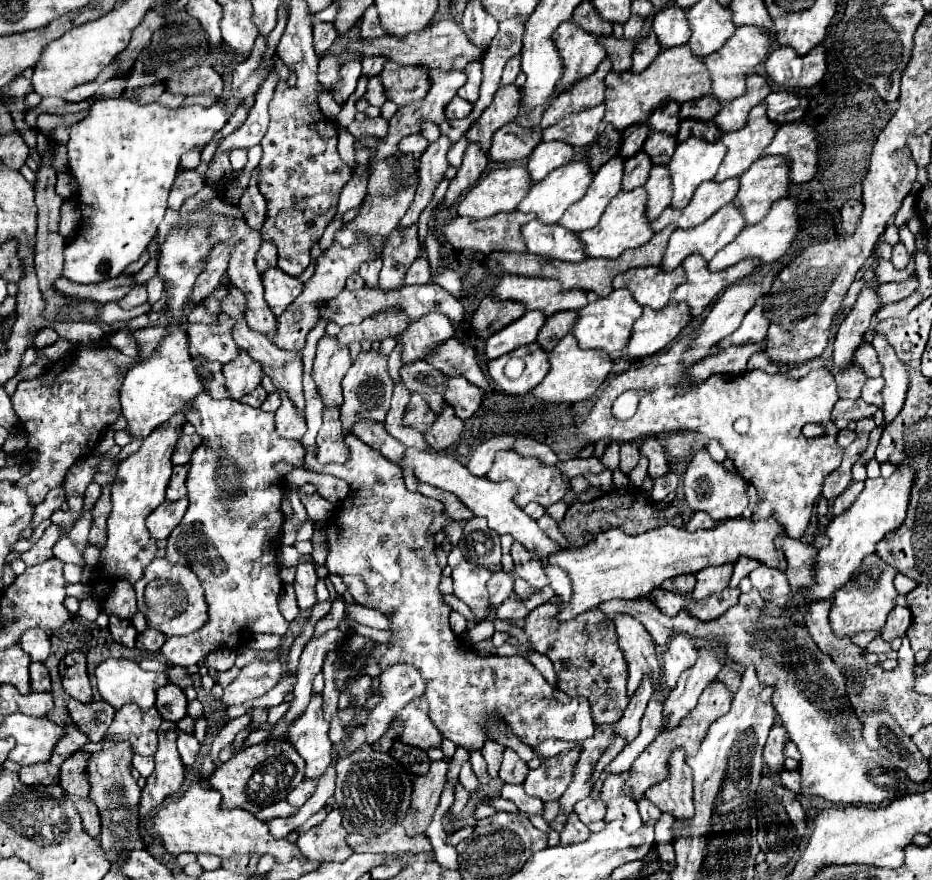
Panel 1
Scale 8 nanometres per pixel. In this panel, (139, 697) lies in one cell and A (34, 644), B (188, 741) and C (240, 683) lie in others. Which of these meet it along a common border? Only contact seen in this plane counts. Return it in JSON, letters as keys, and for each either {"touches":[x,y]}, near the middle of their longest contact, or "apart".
{"A":"apart","B":"apart","C":"apart"}

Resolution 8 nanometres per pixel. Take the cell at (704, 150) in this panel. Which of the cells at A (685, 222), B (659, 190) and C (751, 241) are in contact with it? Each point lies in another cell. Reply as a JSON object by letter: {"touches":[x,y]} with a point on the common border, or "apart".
{"A":{"touches":[692,195]},"B":{"touches":[670,184]},"C":"apart"}

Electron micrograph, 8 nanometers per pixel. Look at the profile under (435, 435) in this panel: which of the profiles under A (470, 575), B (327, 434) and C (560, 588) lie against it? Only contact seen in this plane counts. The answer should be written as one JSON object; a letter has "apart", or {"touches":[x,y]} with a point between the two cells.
{"A":"apart","B":"apart","C":{"touches":[436,451]}}

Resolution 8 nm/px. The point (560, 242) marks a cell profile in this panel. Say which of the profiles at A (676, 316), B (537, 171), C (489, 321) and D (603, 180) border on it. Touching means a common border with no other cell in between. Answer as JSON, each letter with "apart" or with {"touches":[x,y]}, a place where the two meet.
{"A":"apart","B":"apart","C":"apart","D":{"touches":[567,228]}}

